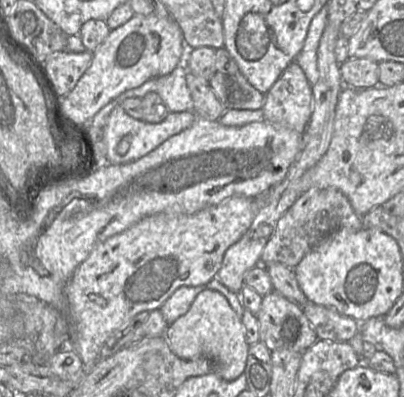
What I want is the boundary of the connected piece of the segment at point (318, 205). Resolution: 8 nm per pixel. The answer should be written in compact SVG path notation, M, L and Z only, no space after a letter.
M312 187L301 193L278 219L275 230L267 241L261 265L279 263L294 269L303 257L321 240L338 230L362 229L362 216L355 212L348 198L335 187Z

